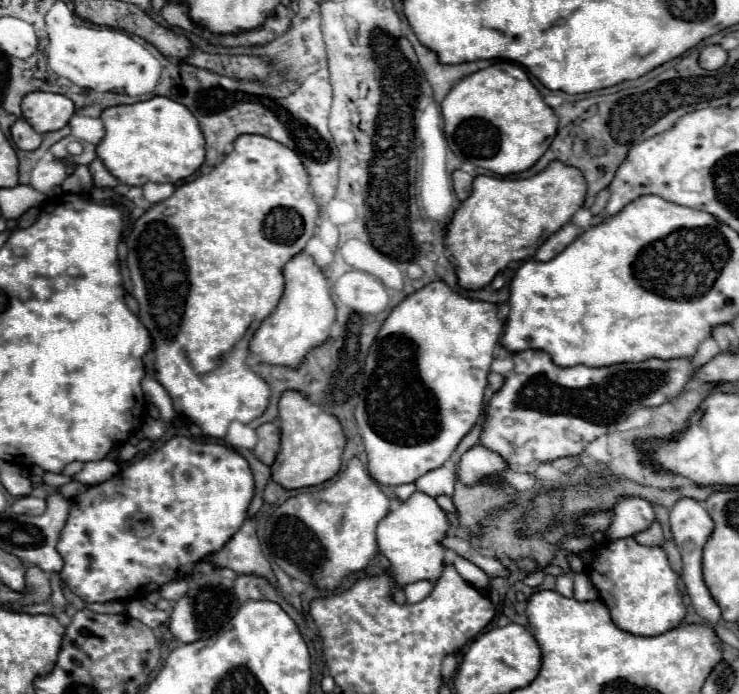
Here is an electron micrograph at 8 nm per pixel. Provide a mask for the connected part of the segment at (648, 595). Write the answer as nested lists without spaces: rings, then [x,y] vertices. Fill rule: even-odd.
[[[618,539],[618,543],[606,543],[596,549],[596,557],[586,565],[586,573],[592,577],[600,599],[610,609],[612,621],[622,631],[632,635],[660,635],[680,625],[686,615],[684,601],[678,591],[678,575],[670,569],[668,557],[660,547],[644,547],[630,539]]]

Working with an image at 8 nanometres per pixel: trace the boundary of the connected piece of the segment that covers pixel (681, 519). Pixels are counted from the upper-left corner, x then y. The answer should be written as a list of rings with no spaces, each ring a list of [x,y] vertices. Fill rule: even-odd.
[[[680,499],[672,509],[670,509],[670,531],[672,531],[672,539],[682,555],[682,561],[684,561],[684,571],[682,571],[682,581],[686,585],[686,591],[692,599],[692,605],[696,609],[696,613],[706,619],[706,623],[716,623],[720,621],[720,607],[718,603],[714,603],[714,597],[710,595],[710,591],[706,591],[706,585],[704,585],[704,579],[702,579],[702,547],[706,543],[706,539],[710,537],[712,533],[712,519],[710,515],[706,513],[706,509],[702,507],[700,501],[694,501],[694,499]]]

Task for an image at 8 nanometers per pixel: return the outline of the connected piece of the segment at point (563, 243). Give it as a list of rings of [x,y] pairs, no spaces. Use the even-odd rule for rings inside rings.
[[[566,223],[560,231],[556,231],[538,251],[536,251],[536,259],[538,261],[550,261],[554,255],[558,255],[558,251],[562,251],[564,247],[568,247],[576,237],[580,235],[580,229],[574,223]]]

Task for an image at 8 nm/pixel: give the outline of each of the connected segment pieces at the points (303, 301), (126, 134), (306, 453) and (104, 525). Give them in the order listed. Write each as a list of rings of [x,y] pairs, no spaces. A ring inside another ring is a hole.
[[[300,251],[294,255],[284,267],[284,295],[270,317],[262,321],[258,331],[252,337],[250,353],[262,363],[278,363],[284,367],[294,367],[294,363],[302,363],[304,355],[322,345],[330,337],[330,327],[336,321],[334,301],[330,297],[330,283],[322,269],[314,263],[314,259]]]
[[[152,97],[148,101],[138,101],[132,105],[116,105],[104,109],[100,119],[104,121],[106,135],[98,143],[96,153],[106,163],[108,171],[126,185],[142,187],[144,183],[176,183],[180,179],[190,177],[202,163],[204,163],[204,135],[200,131],[198,119],[190,115],[188,107],[182,103],[172,101],[168,97]]]
[[[284,391],[280,395],[278,409],[280,409],[282,449],[272,465],[272,479],[286,489],[320,485],[332,479],[340,471],[342,451],[346,447],[346,435],[342,431],[340,421],[334,415],[322,411],[300,391]]]
[[[172,437],[152,455],[126,465],[112,479],[92,485],[72,499],[66,527],[56,545],[64,559],[62,581],[86,603],[142,599],[164,583],[190,575],[198,561],[220,551],[242,527],[252,497],[252,471],[240,453],[220,443],[196,443],[188,437]]]

